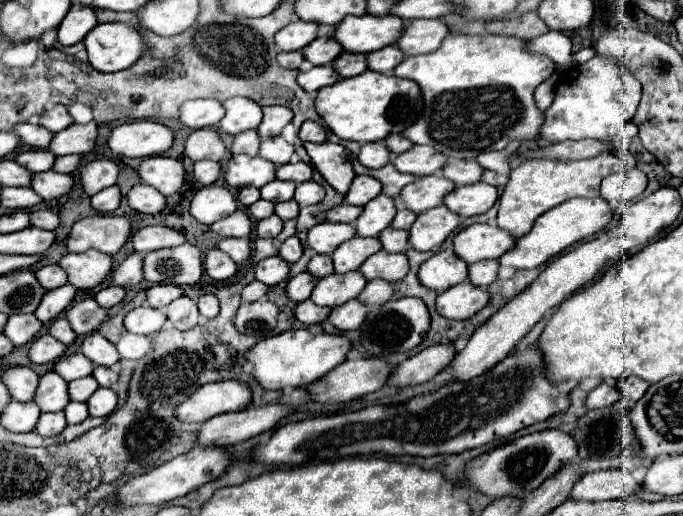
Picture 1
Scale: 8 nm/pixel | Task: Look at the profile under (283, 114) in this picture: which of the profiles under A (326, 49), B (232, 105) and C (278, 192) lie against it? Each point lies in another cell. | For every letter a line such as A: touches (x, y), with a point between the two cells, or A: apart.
A: apart
B: touches (261, 118)
C: apart

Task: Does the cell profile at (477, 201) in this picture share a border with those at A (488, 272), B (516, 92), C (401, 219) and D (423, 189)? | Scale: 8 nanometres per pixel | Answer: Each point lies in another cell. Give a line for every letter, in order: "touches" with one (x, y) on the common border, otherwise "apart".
A: apart
B: apart
C: apart
D: touches (446, 194)

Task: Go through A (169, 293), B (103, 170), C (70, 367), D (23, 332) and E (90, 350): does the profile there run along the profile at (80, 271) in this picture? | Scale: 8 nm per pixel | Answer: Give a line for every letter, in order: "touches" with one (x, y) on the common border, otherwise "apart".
A: apart
B: apart
C: apart
D: apart
E: apart

